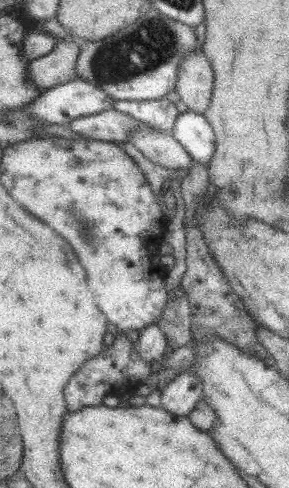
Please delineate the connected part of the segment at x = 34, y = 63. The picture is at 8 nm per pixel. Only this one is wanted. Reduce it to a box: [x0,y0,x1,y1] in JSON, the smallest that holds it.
[27,39,78,89]

